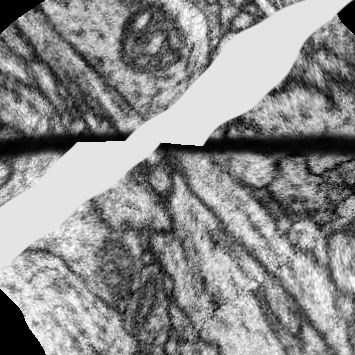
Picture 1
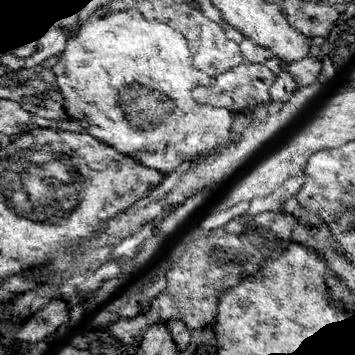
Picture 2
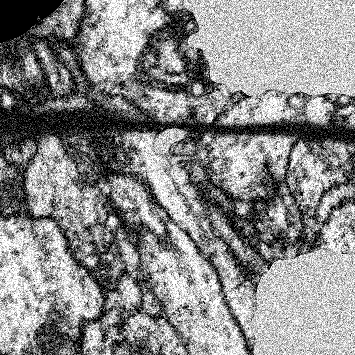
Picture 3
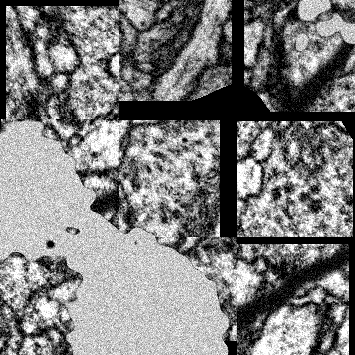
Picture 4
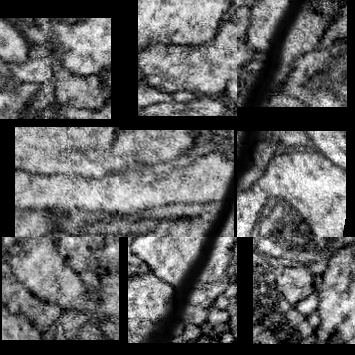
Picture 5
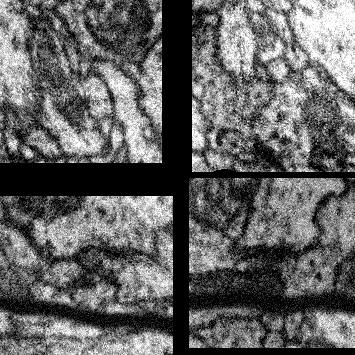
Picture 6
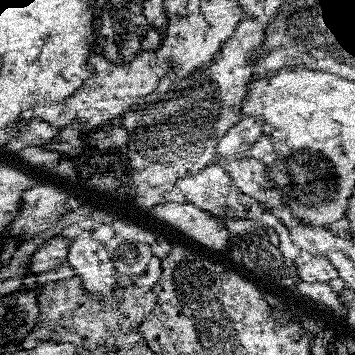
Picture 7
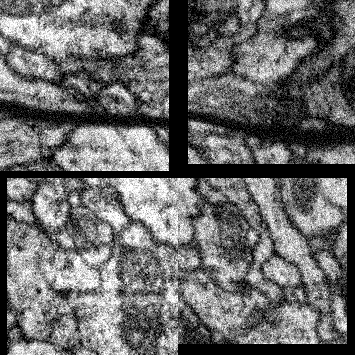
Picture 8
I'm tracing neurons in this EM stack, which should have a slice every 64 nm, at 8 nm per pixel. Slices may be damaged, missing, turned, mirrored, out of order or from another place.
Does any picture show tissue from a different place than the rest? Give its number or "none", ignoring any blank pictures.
4

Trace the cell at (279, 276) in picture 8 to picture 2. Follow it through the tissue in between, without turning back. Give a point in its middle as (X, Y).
(10, 119)

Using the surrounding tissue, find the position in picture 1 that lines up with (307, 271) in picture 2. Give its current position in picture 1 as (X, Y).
(120, 354)

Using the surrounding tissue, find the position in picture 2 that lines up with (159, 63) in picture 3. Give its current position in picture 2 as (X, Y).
(45, 209)

